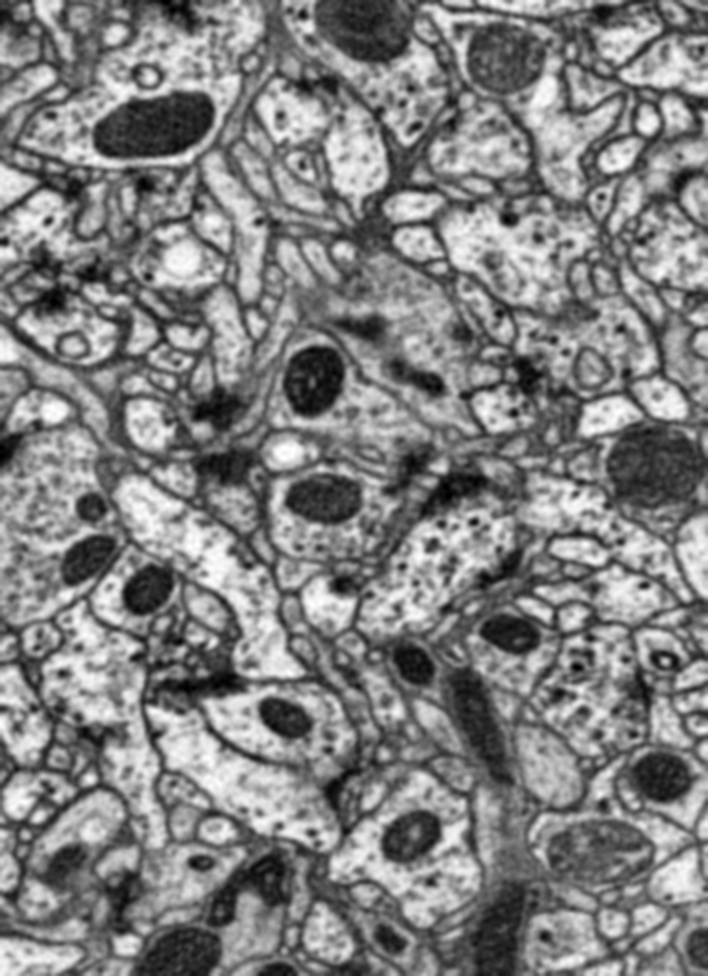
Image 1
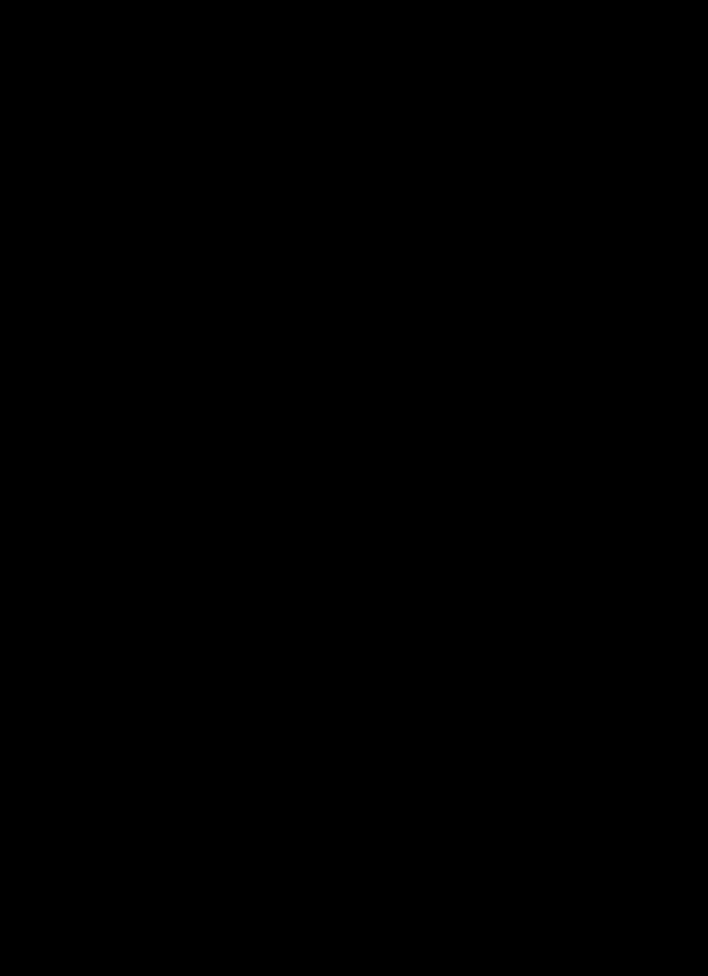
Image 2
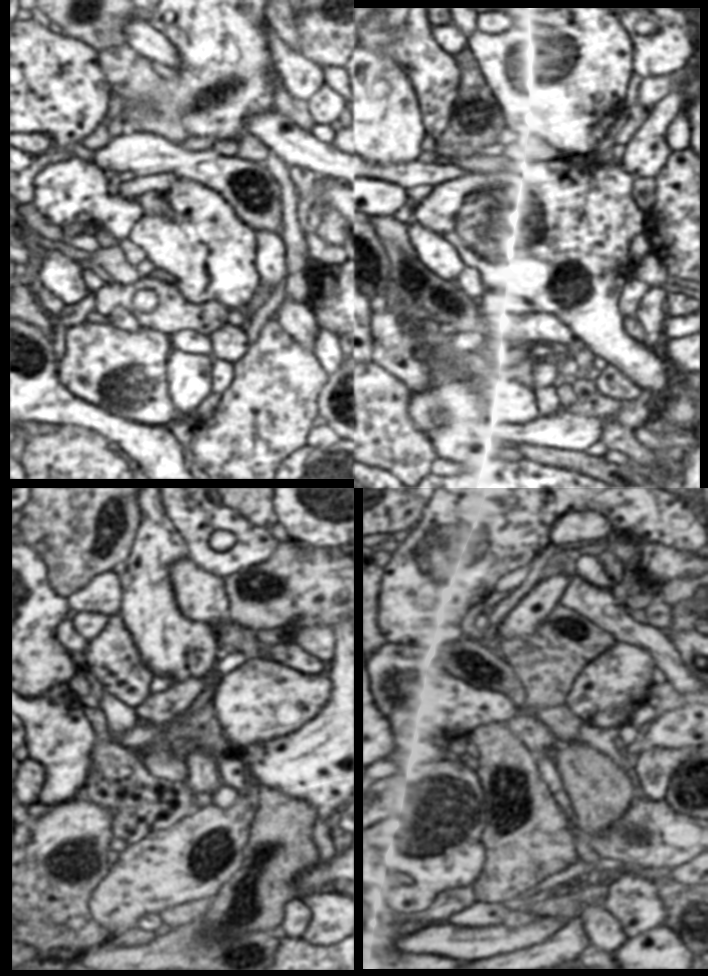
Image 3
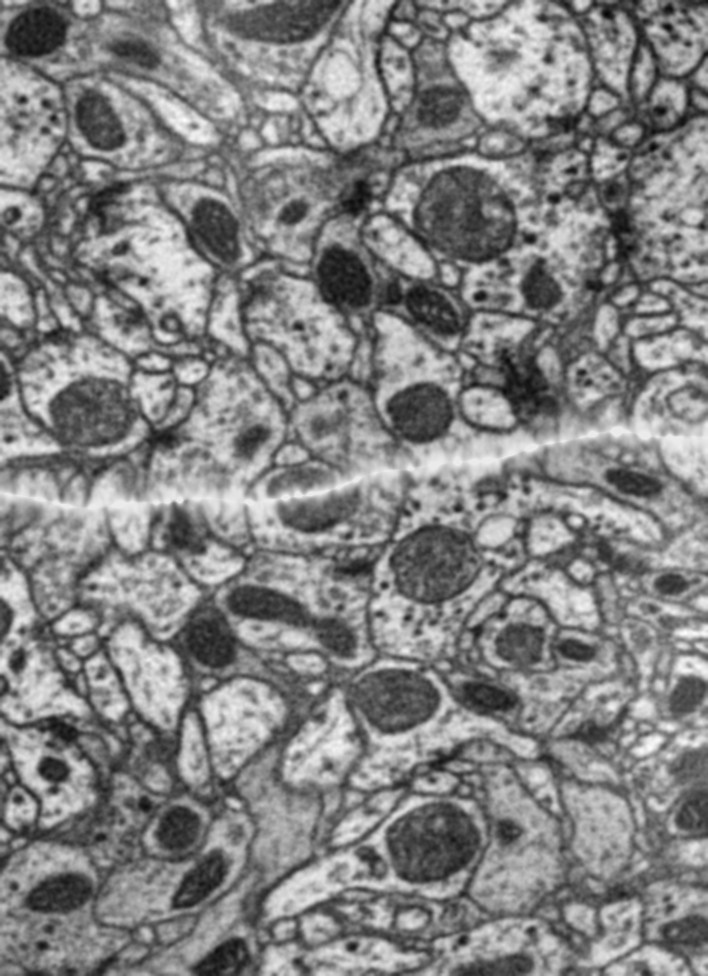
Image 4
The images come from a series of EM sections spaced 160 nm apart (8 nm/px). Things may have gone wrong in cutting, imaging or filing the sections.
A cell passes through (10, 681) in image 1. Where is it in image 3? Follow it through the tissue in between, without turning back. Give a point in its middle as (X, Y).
(58, 735)

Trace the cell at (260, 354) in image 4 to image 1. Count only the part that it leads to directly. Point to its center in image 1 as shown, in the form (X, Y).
(252, 225)

